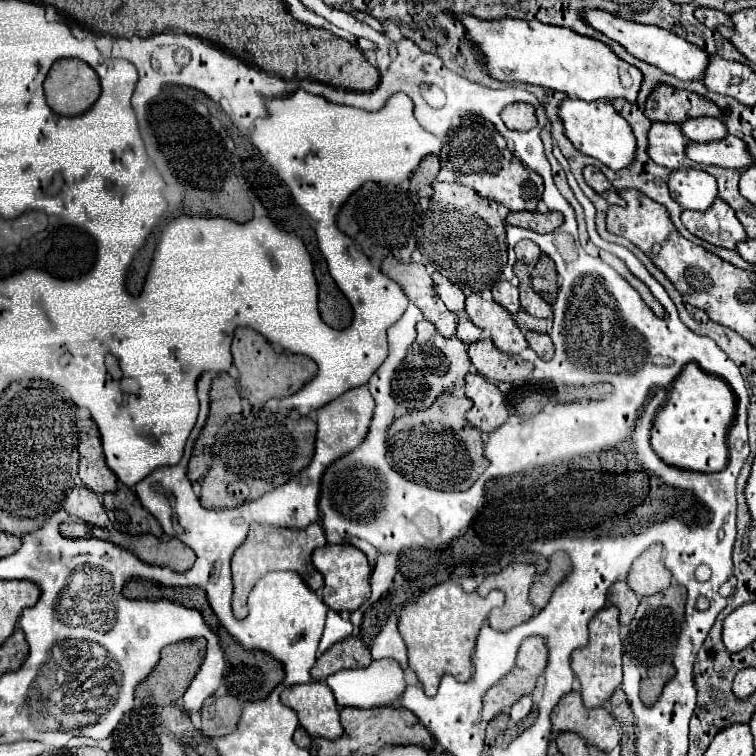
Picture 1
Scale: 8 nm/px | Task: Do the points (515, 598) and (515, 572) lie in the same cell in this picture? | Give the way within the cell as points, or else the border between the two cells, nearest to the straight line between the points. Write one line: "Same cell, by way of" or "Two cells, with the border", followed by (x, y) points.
Same cell, by way of (518, 585)

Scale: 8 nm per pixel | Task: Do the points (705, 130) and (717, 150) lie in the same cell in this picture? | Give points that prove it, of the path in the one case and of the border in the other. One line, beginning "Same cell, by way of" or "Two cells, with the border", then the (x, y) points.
Two cells, with the border (687, 140), (696, 141), (696, 143), (711, 143), (712, 141), (724, 139), (724, 137), (727, 134)

